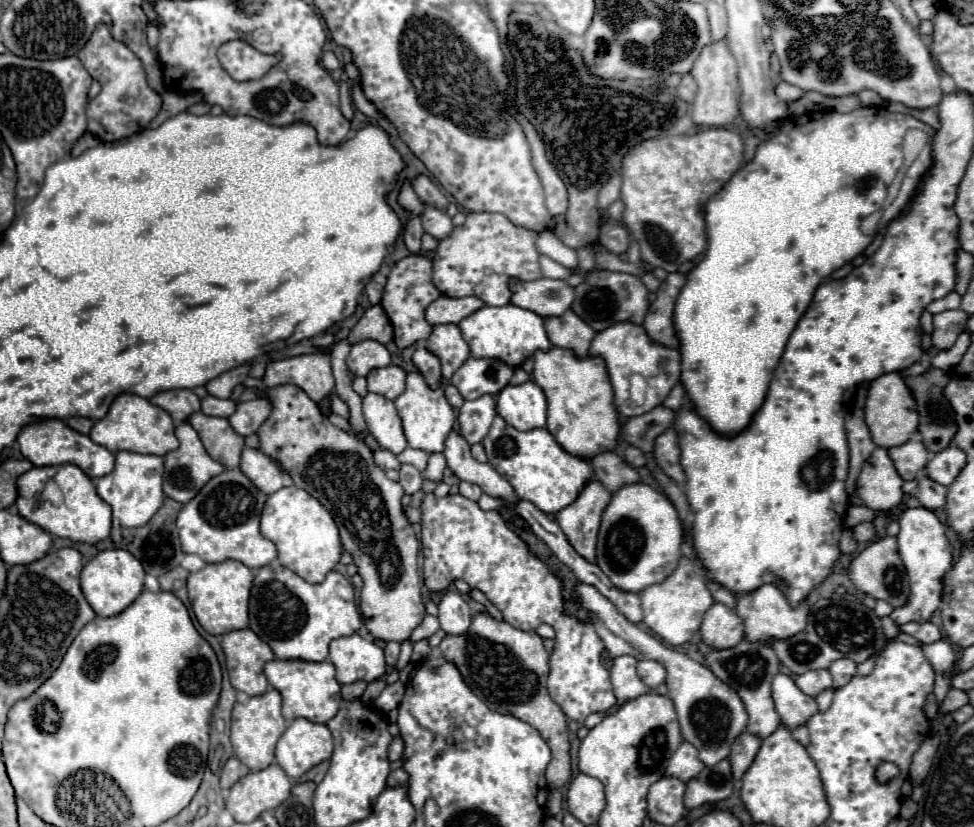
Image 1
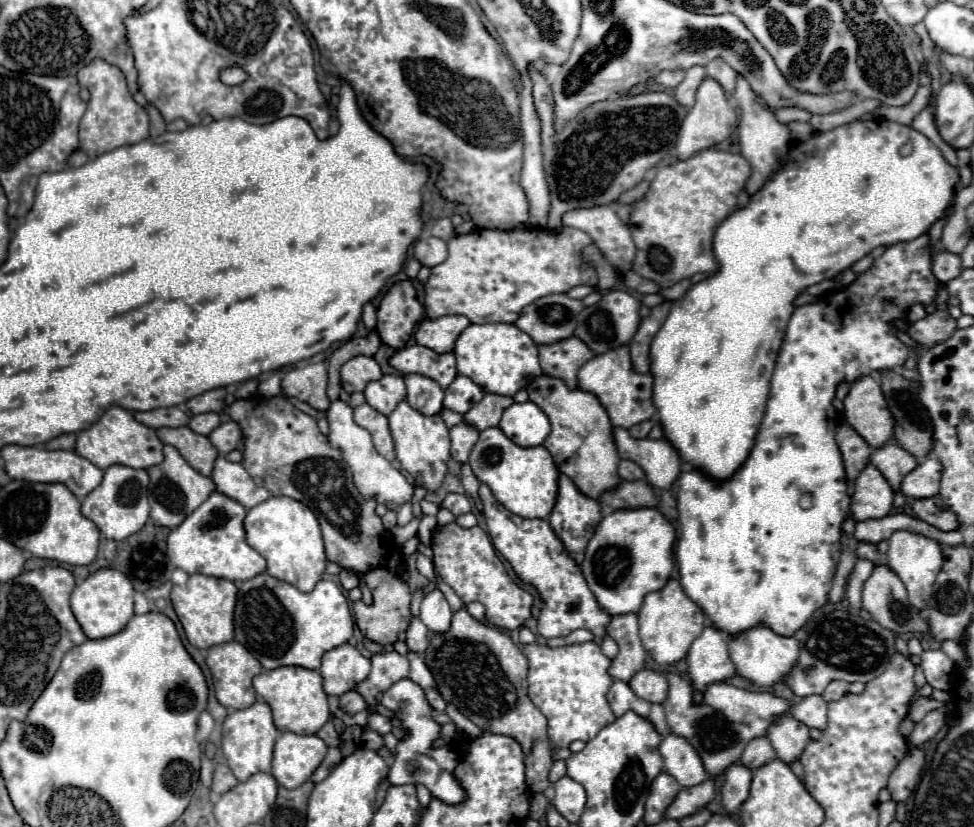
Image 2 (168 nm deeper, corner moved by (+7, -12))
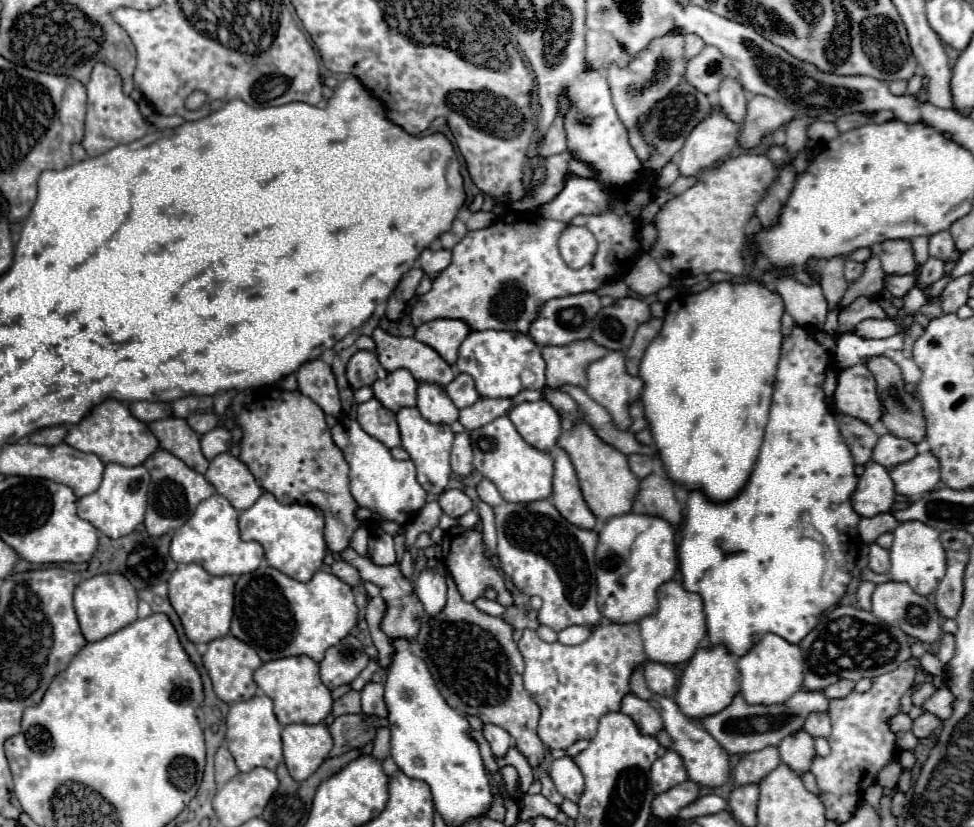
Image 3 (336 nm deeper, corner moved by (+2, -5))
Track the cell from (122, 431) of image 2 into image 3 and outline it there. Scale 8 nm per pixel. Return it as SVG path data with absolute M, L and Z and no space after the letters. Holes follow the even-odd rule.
M102 401L90 409L90 413L76 425L68 427L66 443L82 453L94 453L102 463L118 463L126 467L142 465L156 449L158 441L152 431L132 417L130 409L120 401Z

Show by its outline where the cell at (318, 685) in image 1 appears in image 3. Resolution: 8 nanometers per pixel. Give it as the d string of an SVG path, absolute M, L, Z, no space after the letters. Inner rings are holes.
M282 657L262 663L254 671L256 685L274 701L274 715L282 725L290 723L322 723L332 709L332 693L320 681L318 665L310 657Z

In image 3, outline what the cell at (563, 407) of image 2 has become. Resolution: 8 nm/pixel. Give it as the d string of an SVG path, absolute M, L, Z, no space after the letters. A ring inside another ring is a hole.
M546 389L546 399L556 411L560 411L562 435L558 439L558 447L568 449L568 455L572 457L572 463L580 481L584 501L594 513L594 517L598 521L608 521L612 517L630 513L638 487L640 487L640 479L628 469L626 455L612 449L610 445L604 445L604 441L600 441L596 433L592 433L592 429L584 421L576 421L580 417L578 405L566 393Z

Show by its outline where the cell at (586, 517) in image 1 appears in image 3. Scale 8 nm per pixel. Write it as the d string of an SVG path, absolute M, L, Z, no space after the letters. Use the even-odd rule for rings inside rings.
M554 447L550 455L554 459L554 483L552 483L552 497L550 497L552 505L556 505L556 509L566 521L582 529L594 529L596 517L592 515L592 511L588 509L582 497L578 477L568 453L560 447Z

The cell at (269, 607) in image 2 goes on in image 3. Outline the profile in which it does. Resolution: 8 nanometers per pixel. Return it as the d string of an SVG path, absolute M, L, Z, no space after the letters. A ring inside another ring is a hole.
M262 565L254 573L240 575L236 579L232 635L244 641L246 645L254 647L262 661L272 661L272 659L290 657L290 655L308 655L316 663L320 663L326 649L336 645L340 639L344 639L350 633L350 629L356 625L356 615L358 615L358 609L354 601L354 591L350 585L340 581L336 575L326 573L326 571L316 571L312 581L298 583L274 567Z

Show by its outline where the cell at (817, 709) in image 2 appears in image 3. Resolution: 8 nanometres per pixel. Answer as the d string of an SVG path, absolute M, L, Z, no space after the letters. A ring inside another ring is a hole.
M820 713L820 717L808 717L808 721L804 723L804 731L810 737L828 737L830 735L830 719L828 713Z

